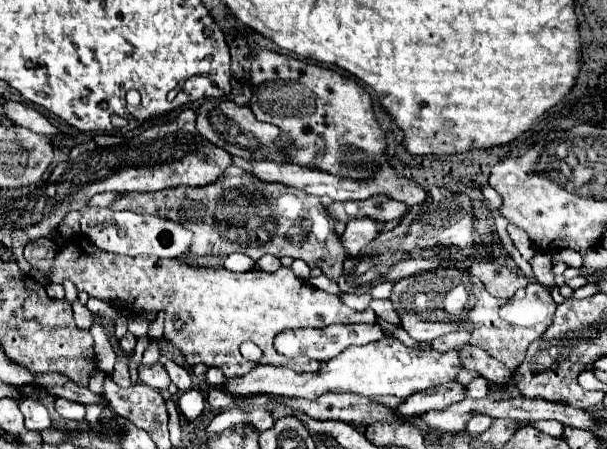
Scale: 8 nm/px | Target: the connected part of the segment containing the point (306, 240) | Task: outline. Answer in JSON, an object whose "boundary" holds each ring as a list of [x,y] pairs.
{"boundary":[[[232,165],[218,181],[204,187],[170,187],[146,193],[120,193],[110,209],[128,209],[180,223],[184,229],[194,233],[192,245],[186,251],[188,257],[226,257],[230,253],[244,253],[258,261],[266,253],[276,257],[288,255],[292,259],[300,257],[310,267],[320,267],[332,281],[338,281],[344,261],[348,259],[320,197],[312,197],[286,185],[258,181],[236,165]]]}

